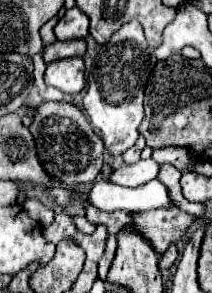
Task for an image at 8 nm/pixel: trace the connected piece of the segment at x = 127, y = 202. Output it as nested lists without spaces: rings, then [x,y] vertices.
[[[96,181],[88,199],[100,211],[134,211],[142,213],[158,207],[174,207],[166,187],[160,181],[150,181],[140,187],[122,187],[110,181]]]

